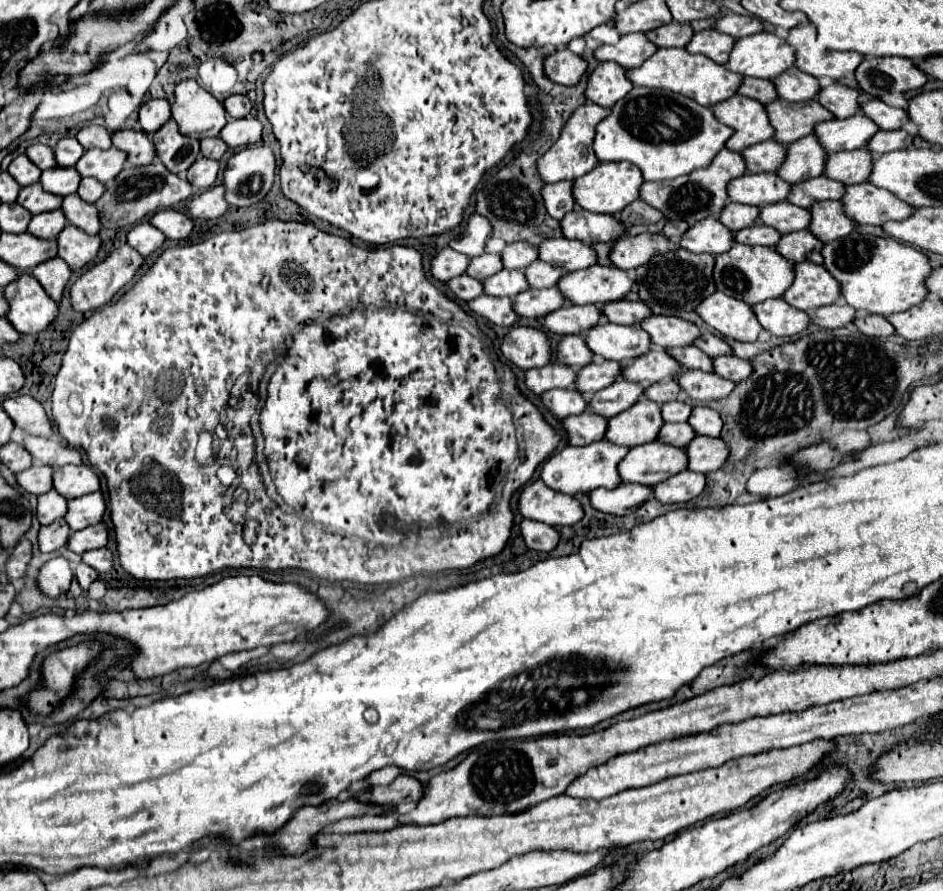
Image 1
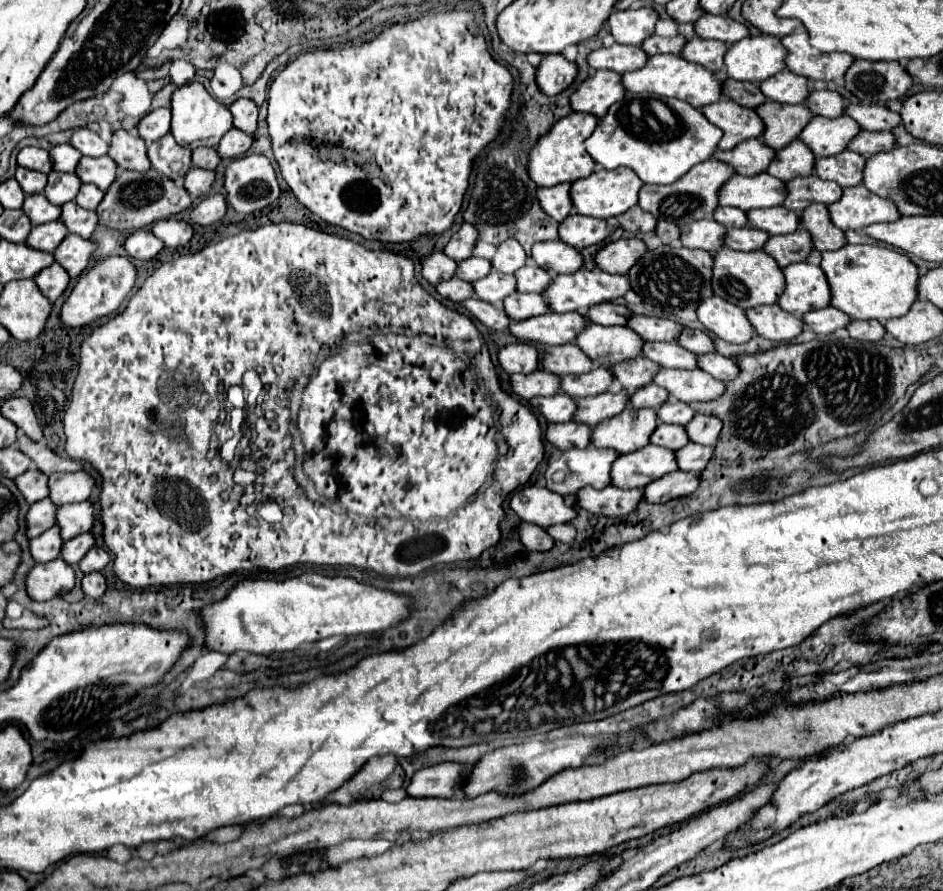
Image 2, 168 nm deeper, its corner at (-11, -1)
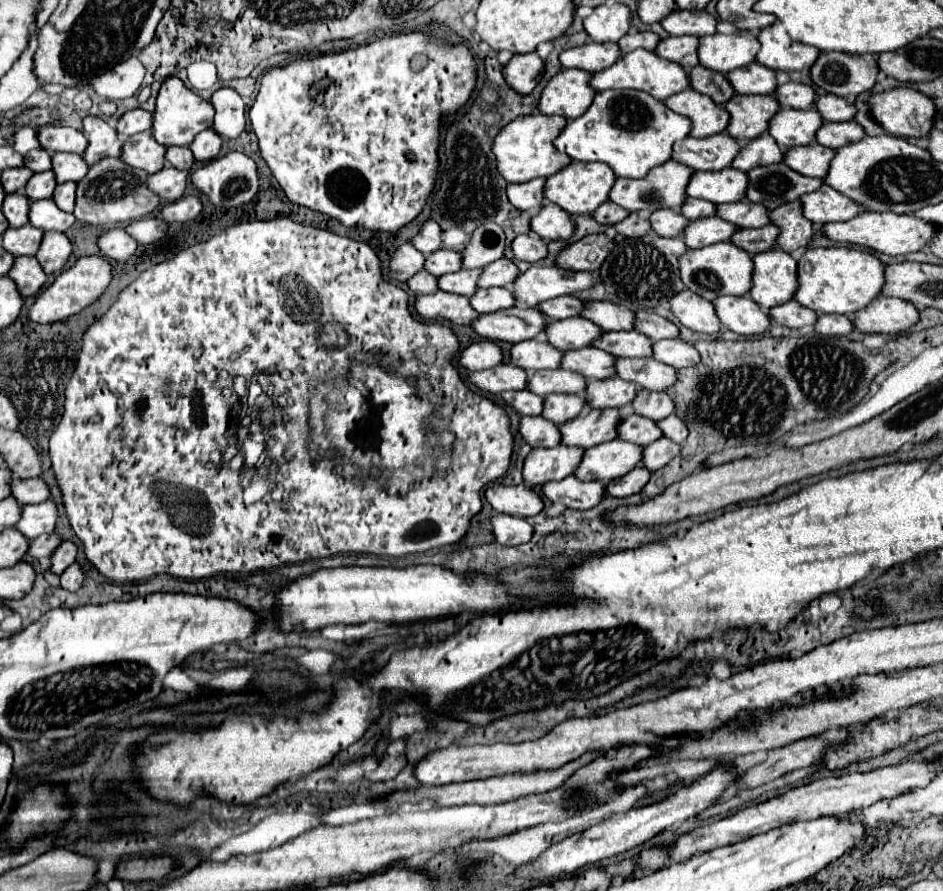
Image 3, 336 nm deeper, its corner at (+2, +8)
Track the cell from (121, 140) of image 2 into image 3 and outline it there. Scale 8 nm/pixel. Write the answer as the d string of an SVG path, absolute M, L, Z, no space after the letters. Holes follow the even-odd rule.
M85 117L83 119L83 131L87 135L87 149L83 153L83 159L87 165L93 165L95 161L101 161L103 157L119 157L119 149L123 147L121 139L117 137L115 129L107 125L99 117Z

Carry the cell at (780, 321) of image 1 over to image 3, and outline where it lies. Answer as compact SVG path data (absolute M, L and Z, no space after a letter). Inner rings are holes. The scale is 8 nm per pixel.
M747 295L745 297L715 297L711 301L715 307L715 313L719 317L719 323L739 335L761 335L765 329L769 329L771 321L767 317L767 311L755 305Z

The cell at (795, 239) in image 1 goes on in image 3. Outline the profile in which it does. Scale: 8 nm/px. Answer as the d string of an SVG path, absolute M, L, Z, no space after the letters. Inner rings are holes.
M765 225L759 229L737 229L731 235L731 243L743 251L755 255L755 253L773 249L777 235L779 235L779 229L775 229L775 225Z

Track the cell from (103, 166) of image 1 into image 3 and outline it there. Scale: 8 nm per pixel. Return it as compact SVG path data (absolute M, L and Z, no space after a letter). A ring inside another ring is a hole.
M53 153L51 157L53 161L53 173L55 173L55 181L57 183L65 183L65 181L79 181L85 177L87 173L87 163L83 161L81 155L75 153Z

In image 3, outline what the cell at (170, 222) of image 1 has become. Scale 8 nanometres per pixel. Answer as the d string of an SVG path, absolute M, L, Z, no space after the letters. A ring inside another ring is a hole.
M145 217L139 221L131 221L125 231L137 241L137 243L153 243L161 239L167 231L167 223L159 221L159 217Z

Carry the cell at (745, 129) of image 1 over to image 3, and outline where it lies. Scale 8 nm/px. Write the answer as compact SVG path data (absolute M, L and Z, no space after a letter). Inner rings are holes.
M685 89L663 101L671 111L685 115L691 121L691 137L709 137L721 133L729 123L729 113L721 105L715 105L711 97L693 89Z

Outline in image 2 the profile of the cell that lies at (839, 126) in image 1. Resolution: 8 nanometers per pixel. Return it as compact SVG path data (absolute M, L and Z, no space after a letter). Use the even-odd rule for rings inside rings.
M814 116L812 122L800 134L800 140L812 146L816 158L824 158L848 150L848 144L860 132L862 132L860 124L854 122L850 116L840 116L832 120L824 116Z

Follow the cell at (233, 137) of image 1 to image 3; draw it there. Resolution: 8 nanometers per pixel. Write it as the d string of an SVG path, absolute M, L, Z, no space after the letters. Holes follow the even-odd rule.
M205 129L203 133L199 133L193 143L189 145L189 149L193 151L195 161L199 163L209 163L211 159L217 157L219 149L221 149L223 139L217 133L211 133L211 129Z

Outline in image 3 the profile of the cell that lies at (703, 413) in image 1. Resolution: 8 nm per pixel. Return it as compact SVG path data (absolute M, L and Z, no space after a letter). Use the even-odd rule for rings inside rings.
M671 413L669 417L657 421L657 427L661 429L663 437L667 437L673 443L679 443L679 445L687 439L687 433L689 433L687 427L683 425L683 421L679 421L679 417L675 417L675 413Z

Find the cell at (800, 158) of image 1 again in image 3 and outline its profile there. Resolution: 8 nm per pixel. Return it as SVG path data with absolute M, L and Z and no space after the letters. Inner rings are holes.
M763 133L741 147L731 167L739 171L751 171L755 169L755 165L771 165L771 163L779 163L781 159L783 159L783 151L779 149L779 145L775 145L769 133Z

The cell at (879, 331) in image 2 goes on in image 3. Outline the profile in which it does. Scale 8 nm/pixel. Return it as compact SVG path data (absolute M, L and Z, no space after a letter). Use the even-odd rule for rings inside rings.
M821 315L819 321L815 323L815 333L823 337L841 337L841 335L849 335L851 331L853 325L845 315Z

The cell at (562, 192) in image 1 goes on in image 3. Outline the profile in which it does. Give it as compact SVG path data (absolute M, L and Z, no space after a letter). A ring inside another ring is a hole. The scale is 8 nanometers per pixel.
M543 177L531 179L527 183L511 183L507 187L507 197L509 197L511 205L517 207L519 211L531 211L531 213L535 213L541 207L543 185L545 185Z

